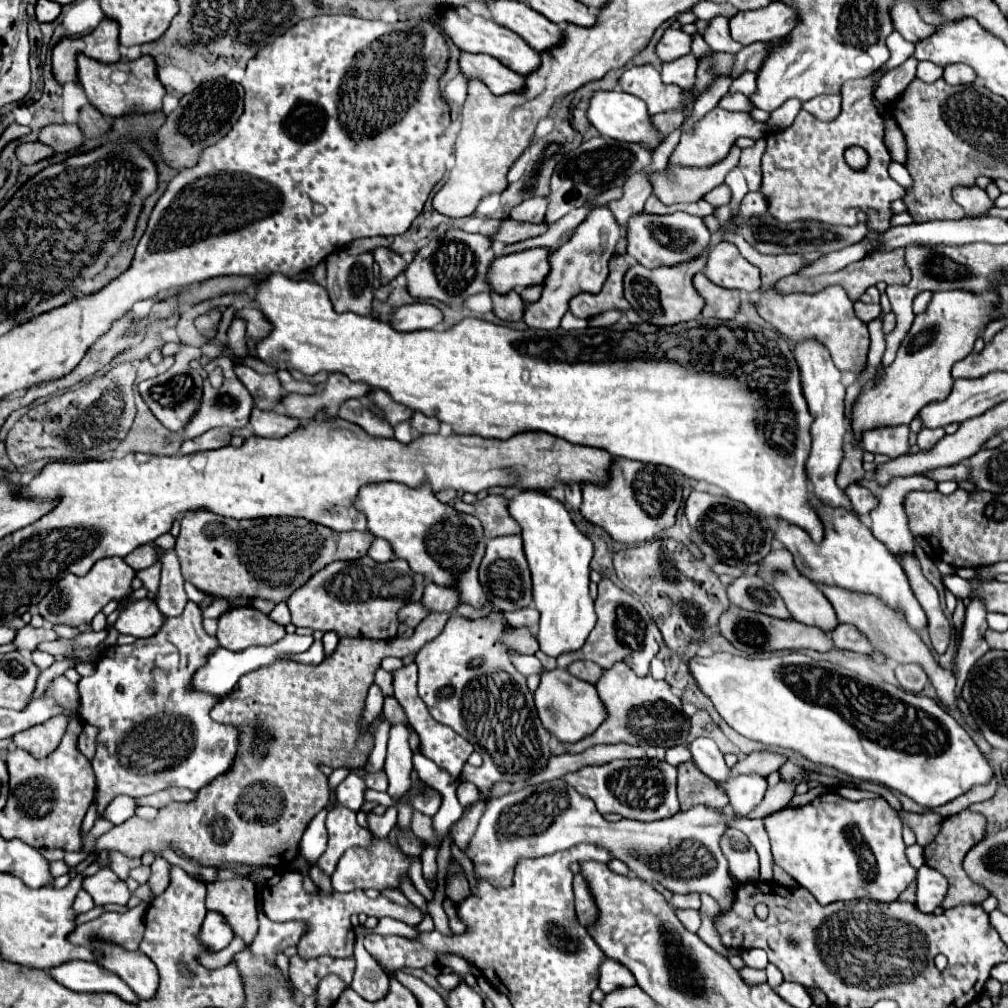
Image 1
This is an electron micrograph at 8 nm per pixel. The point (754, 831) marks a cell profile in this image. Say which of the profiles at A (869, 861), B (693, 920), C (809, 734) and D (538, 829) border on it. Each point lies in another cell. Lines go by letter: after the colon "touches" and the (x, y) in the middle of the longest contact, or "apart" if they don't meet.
A: touches (769, 841)
B: apart
C: apart
D: touches (740, 818)

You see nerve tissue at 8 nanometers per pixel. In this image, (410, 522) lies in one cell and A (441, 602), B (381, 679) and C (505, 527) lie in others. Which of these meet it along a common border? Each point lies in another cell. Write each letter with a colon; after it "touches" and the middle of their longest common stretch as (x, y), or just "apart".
A: touches (447, 585)
B: apart
C: touches (470, 515)

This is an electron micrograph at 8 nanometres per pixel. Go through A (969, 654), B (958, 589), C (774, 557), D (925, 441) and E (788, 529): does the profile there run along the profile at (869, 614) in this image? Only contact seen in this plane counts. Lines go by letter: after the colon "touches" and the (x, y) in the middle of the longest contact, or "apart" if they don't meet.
A: touches (954, 686)
B: apart
C: touches (830, 603)
D: apart
E: touches (874, 595)

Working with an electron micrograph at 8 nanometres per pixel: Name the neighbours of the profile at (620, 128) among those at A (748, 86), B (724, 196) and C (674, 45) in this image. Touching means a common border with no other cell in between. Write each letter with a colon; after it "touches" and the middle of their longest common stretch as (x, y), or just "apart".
A: apart
B: apart
C: apart

